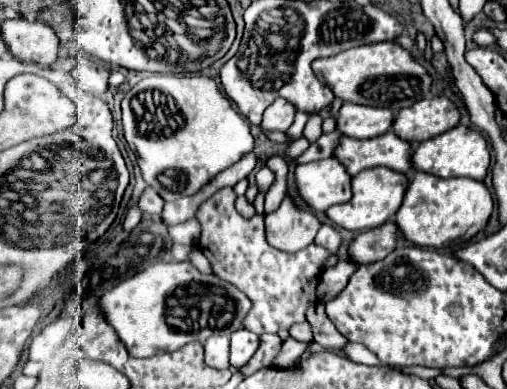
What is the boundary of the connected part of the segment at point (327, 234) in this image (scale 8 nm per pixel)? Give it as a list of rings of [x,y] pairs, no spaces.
[[[324,224],[324,226],[320,228],[320,234],[316,236],[316,244],[324,246],[324,248],[330,248],[330,252],[336,254],[338,246],[342,244],[342,238],[340,238],[340,234],[338,234],[338,230],[336,230],[334,226]]]

